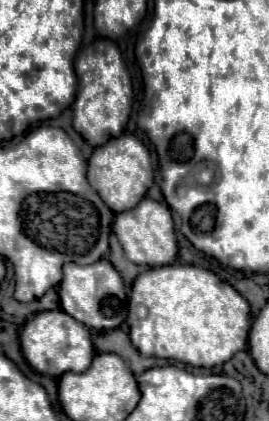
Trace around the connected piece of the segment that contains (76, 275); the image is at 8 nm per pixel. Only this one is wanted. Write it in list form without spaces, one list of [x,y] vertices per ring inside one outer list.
[[[107,260],[95,262],[93,266],[77,266],[75,262],[69,262],[59,284],[59,300],[61,308],[87,328],[111,330],[119,328],[127,318],[127,296],[123,288],[123,278]]]

